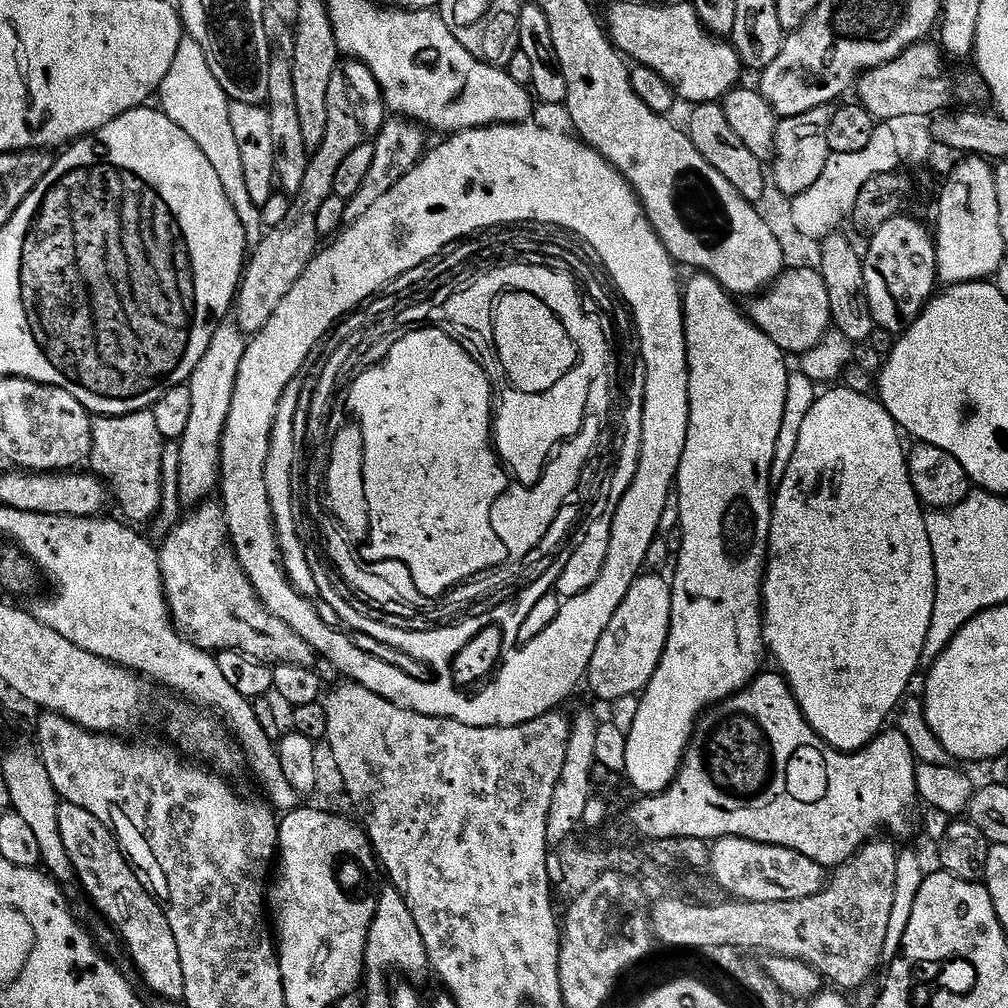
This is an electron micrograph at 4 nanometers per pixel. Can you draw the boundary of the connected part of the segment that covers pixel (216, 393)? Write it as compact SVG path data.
M225 318L210 334L210 346L206 354L198 358L198 366L188 375L188 413L184 416L184 429L178 433L178 494L181 505L195 506L207 500L217 491L220 478L220 439L228 411L232 405L234 380L238 374L238 362L246 343L245 333L240 331L235 319Z

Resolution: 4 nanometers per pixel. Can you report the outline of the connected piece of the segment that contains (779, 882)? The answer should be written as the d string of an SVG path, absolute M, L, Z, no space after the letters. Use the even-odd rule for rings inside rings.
M720 836L710 845L709 871L731 897L748 901L786 901L813 895L828 878L825 865L789 847L754 842L741 836Z

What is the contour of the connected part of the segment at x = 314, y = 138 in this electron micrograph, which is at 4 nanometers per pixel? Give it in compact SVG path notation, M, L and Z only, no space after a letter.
M327 14L320 16L297 15L296 29L292 32L292 81L290 87L294 106L298 110L298 127L302 130L304 145L314 149L322 142L326 130L326 82L338 62L338 49L334 42L334 30Z

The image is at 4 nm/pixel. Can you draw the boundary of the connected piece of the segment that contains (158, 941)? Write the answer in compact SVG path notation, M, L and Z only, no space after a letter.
M61 802L58 806L58 834L62 834L62 844L72 862L75 879L80 879L84 892L96 903L96 908L105 916L107 923L114 929L117 937L128 947L128 956L140 976L148 984L173 984L182 982L182 962L178 962L178 942L174 942L174 930L170 930L170 922L166 922L166 914L159 900L152 895L135 868L128 862L120 845L116 843L111 830L98 822L90 810L82 810L82 806L74 806Z

